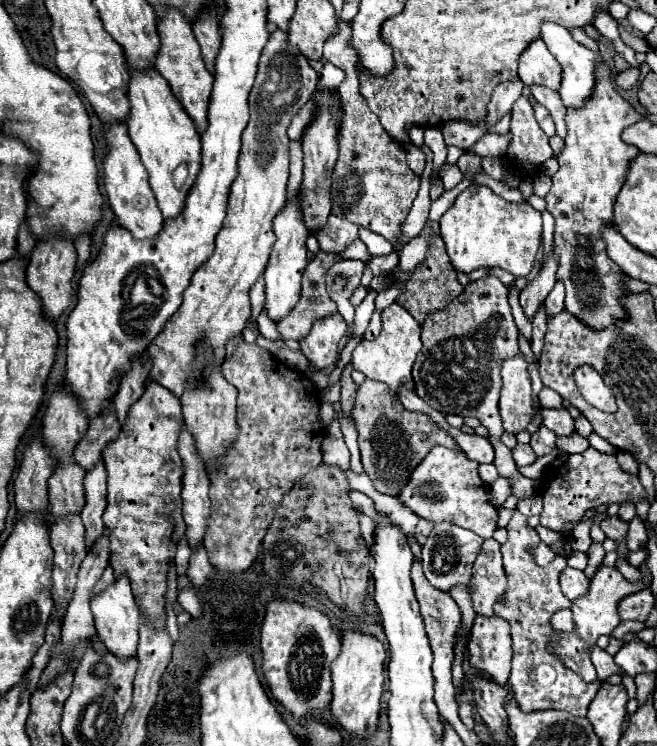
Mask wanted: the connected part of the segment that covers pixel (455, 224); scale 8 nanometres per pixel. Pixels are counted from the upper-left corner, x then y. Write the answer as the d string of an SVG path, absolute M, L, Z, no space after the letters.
M474 184L460 192L440 218L440 236L450 256L450 264L456 272L464 274L470 274L476 268L502 268L516 278L528 276L540 248L540 232L542 216L538 210L528 202L506 202L482 184Z

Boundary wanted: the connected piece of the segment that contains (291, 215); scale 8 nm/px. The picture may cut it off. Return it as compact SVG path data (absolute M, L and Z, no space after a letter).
M296 196L284 210L280 210L280 214L274 220L274 236L276 242L272 246L270 252L270 260L264 272L266 278L266 302L264 308L268 312L268 318L272 322L278 322L280 318L284 318L300 300L300 282L302 282L302 274L304 268L308 264L308 250L306 250L306 238L308 238L308 230L302 224L302 210L300 210L300 198Z

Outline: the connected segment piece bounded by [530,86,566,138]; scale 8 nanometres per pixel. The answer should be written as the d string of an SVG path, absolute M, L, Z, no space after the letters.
M530 86L534 98L552 114L554 122L556 122L556 134L560 138L566 138L566 122L564 122L564 116L566 116L566 108L558 96L558 92L554 90L548 90L546 86Z

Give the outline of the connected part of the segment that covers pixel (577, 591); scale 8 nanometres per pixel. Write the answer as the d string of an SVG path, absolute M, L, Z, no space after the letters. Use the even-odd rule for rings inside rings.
M566 568L560 574L560 586L562 592L568 600L576 600L580 596L584 596L590 588L590 580L584 576L582 570L574 570L574 568Z

